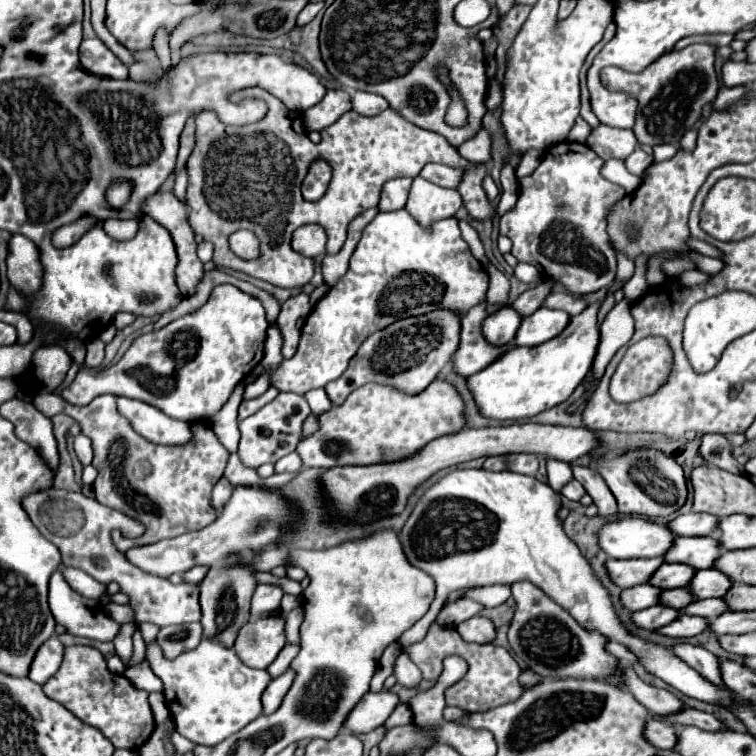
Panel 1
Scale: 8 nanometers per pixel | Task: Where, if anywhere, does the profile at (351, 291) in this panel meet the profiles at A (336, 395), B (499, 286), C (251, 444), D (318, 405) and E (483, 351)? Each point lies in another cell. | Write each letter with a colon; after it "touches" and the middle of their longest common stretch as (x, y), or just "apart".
A: touches (387, 326)
B: touches (488, 282)
C: touches (293, 392)
D: touches (313, 389)
E: touches (473, 307)

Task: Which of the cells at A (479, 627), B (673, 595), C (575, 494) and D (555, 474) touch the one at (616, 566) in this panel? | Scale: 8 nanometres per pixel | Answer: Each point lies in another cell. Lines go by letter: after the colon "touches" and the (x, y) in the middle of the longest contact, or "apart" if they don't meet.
A: apart
B: apart
C: apart
D: apart

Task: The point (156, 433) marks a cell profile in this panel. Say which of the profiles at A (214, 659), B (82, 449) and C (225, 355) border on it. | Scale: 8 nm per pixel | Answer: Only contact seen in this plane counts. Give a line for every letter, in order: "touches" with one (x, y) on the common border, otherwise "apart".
A: apart
B: apart
C: touches (156, 407)

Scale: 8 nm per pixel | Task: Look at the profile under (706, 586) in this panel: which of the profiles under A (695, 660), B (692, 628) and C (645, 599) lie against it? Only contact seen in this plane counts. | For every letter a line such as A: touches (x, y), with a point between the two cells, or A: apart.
A: apart
B: apart
C: apart

